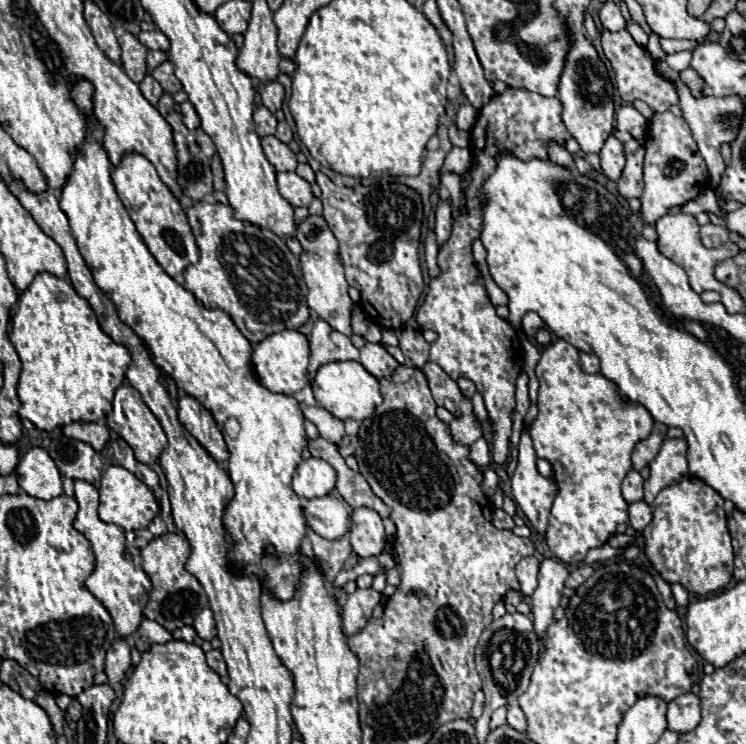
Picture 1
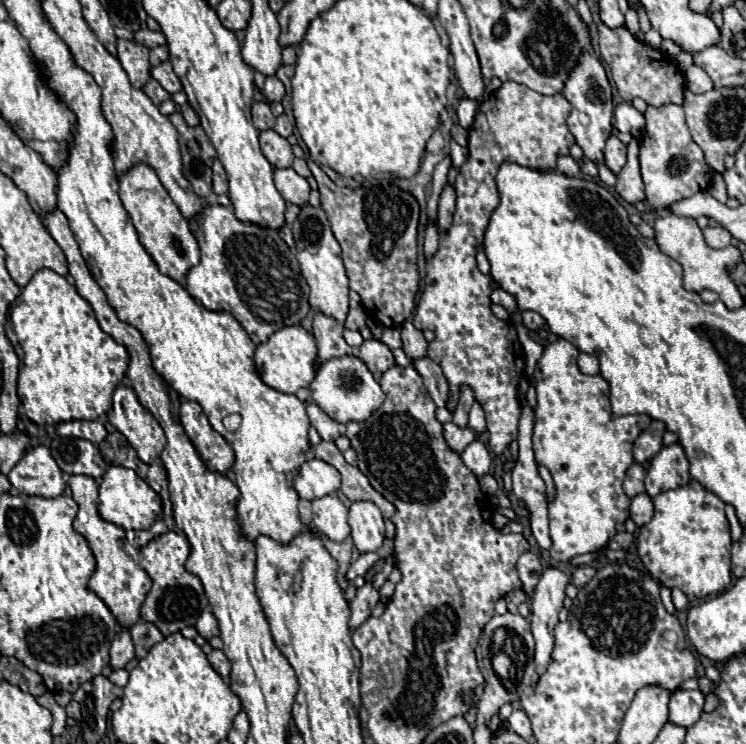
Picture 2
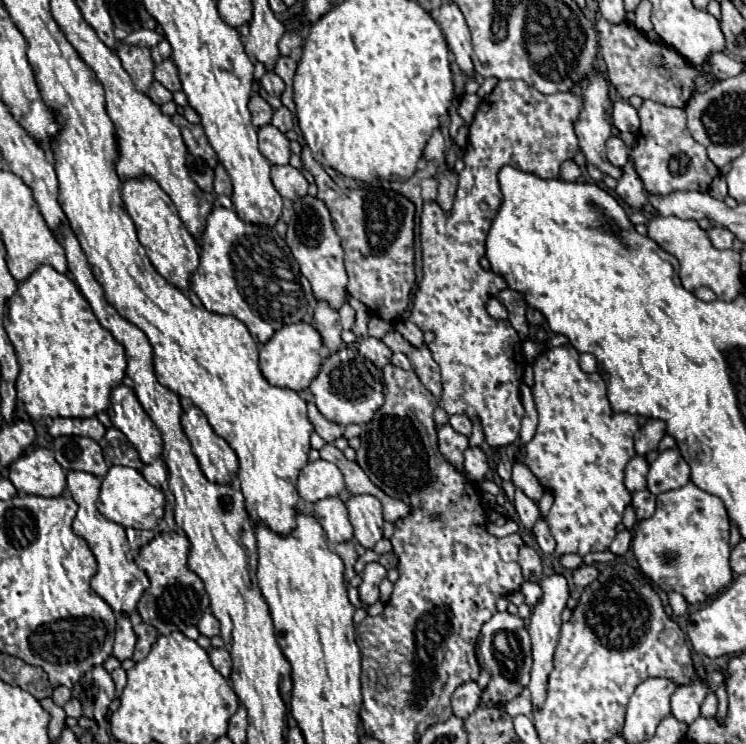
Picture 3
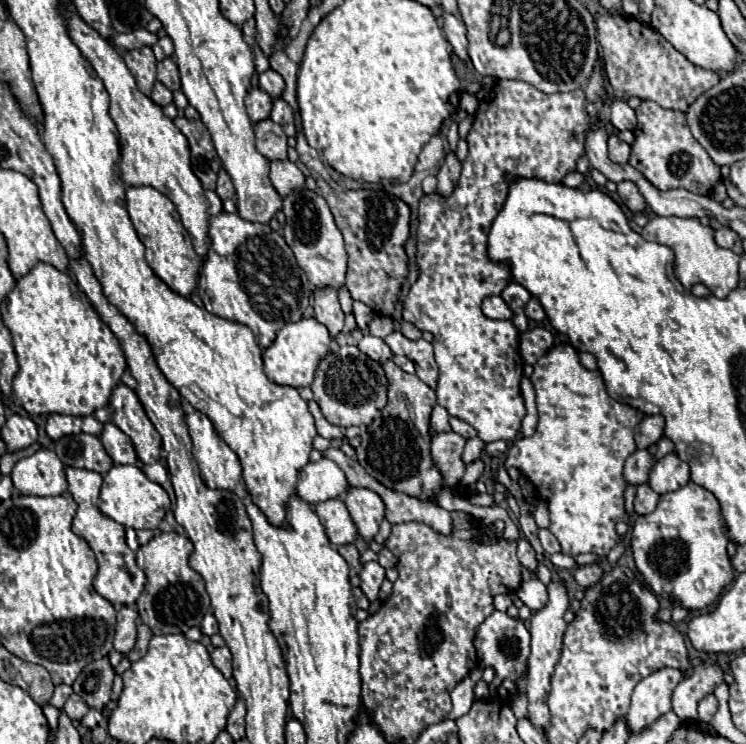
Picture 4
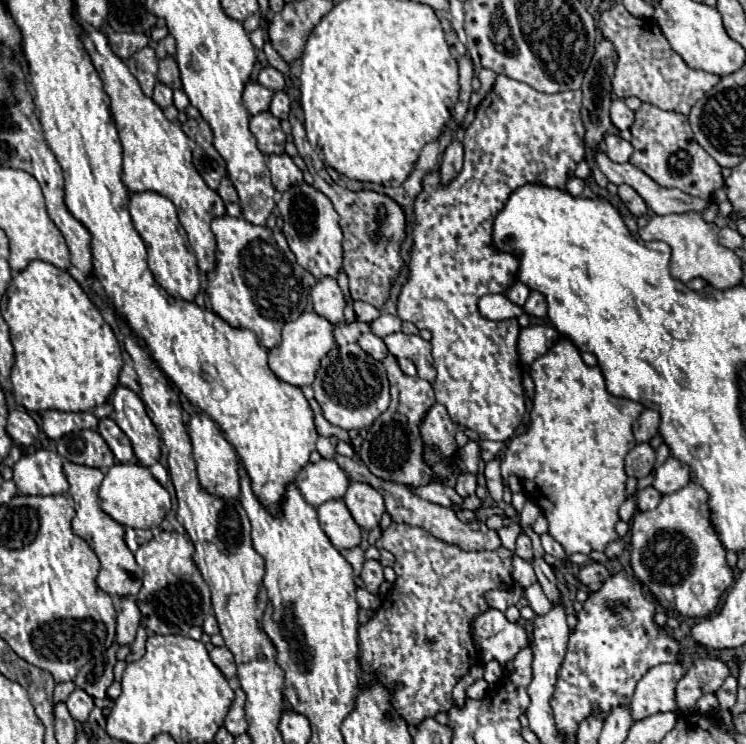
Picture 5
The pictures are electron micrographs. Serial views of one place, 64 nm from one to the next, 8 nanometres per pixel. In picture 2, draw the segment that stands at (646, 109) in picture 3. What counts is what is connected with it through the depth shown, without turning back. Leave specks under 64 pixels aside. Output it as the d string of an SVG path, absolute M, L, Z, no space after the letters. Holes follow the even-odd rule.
M676 104L666 106L648 106L644 112L644 134L640 142L640 174L646 186L646 202L652 208L666 208L668 204L688 198L710 184L714 170L706 164L702 148L692 140L684 110ZM708 174L708 176L706 176Z

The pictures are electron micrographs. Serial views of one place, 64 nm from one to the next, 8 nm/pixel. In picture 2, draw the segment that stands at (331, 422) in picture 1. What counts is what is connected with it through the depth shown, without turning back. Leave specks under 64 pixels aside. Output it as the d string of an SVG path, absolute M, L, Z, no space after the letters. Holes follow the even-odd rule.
M308 404L306 410L308 410L310 424L318 430L318 434L320 434L322 440L336 440L338 436L342 436L342 432L346 432L344 424L334 422L332 418L328 418L316 404Z

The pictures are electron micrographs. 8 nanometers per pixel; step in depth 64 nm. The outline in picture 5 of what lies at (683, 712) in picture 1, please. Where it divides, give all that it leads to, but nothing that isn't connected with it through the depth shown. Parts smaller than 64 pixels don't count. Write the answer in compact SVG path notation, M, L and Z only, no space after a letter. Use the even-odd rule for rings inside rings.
M720 658L696 660L676 686L678 712L680 708L684 708L684 712L694 712L698 698L702 698L708 692L716 692L728 676L730 670Z

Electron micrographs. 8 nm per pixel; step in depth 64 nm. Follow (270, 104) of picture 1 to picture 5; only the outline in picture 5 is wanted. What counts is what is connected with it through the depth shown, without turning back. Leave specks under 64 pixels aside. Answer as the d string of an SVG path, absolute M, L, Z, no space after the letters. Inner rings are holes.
M266 66L266 68L260 70L258 82L260 82L262 86L266 86L268 90L272 90L272 92L286 88L286 78L284 78L284 74L278 72L278 70L272 68L272 66Z

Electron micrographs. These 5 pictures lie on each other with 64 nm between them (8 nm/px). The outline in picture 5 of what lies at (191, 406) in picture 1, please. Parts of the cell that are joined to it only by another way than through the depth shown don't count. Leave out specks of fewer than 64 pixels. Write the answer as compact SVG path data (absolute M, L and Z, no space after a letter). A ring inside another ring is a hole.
M198 412L188 422L188 436L192 442L192 454L196 462L196 474L200 486L218 498L238 498L240 496L240 478L238 478L238 454L232 444L224 438L218 424L204 412Z

